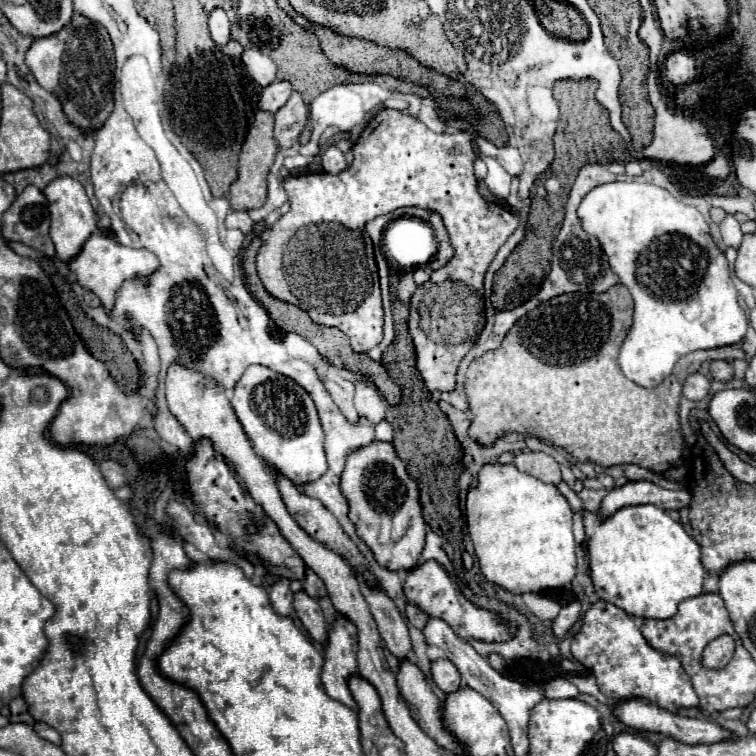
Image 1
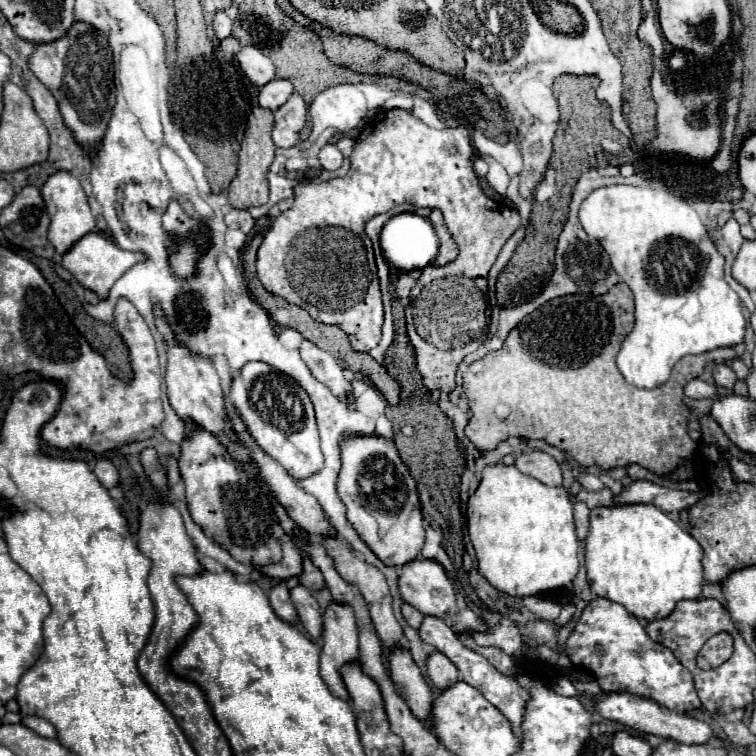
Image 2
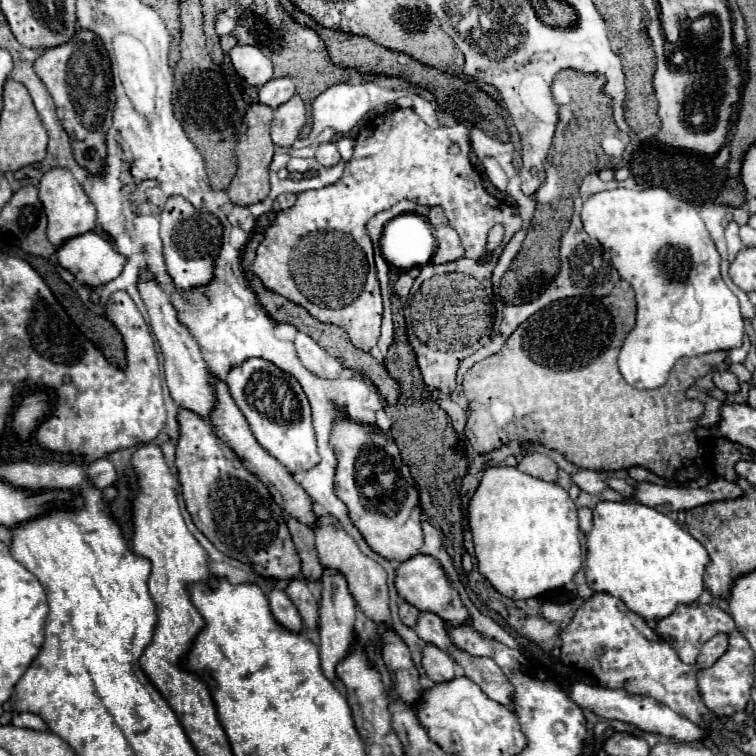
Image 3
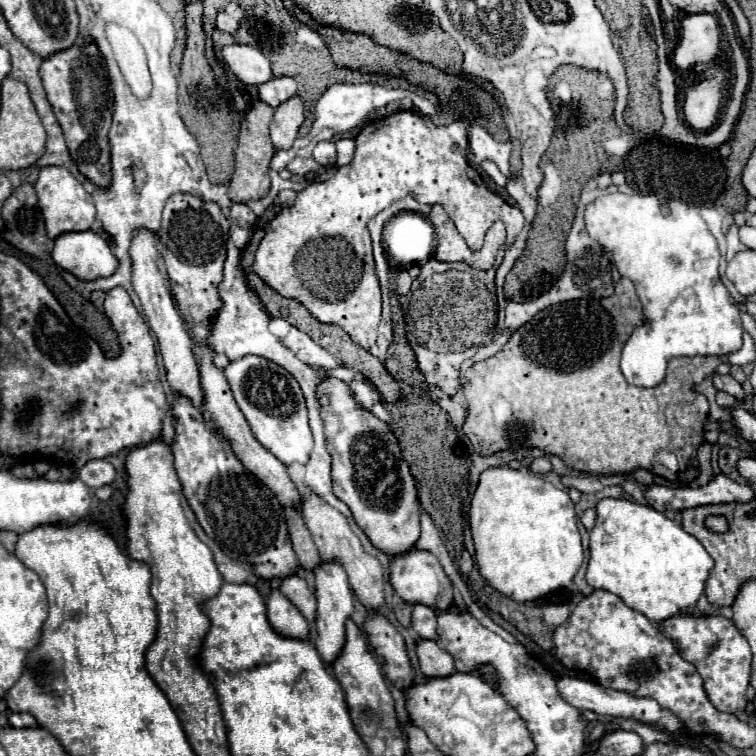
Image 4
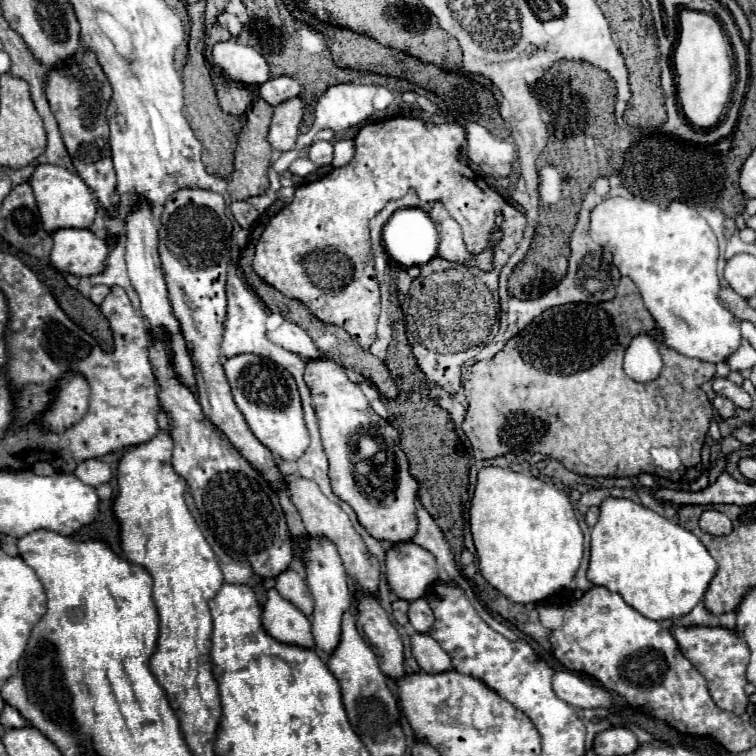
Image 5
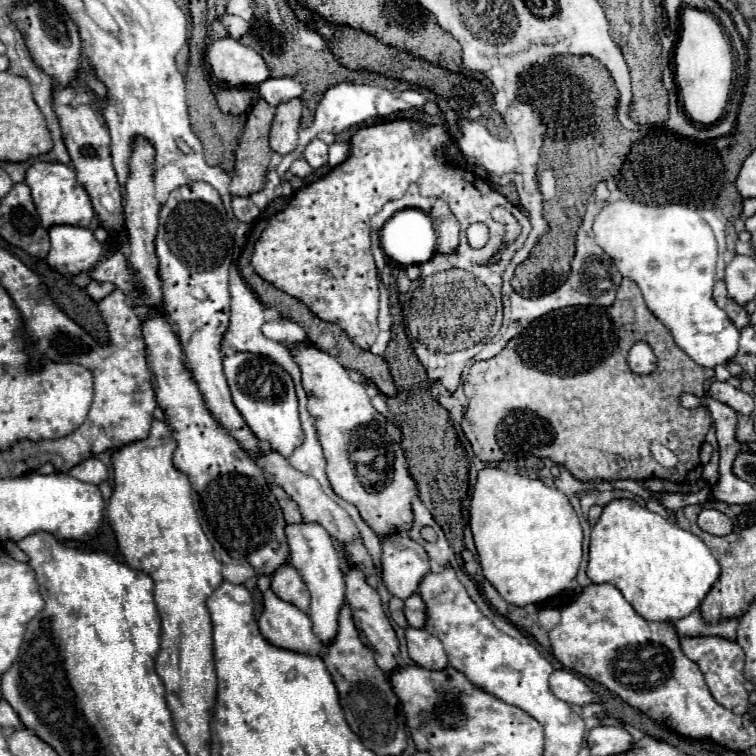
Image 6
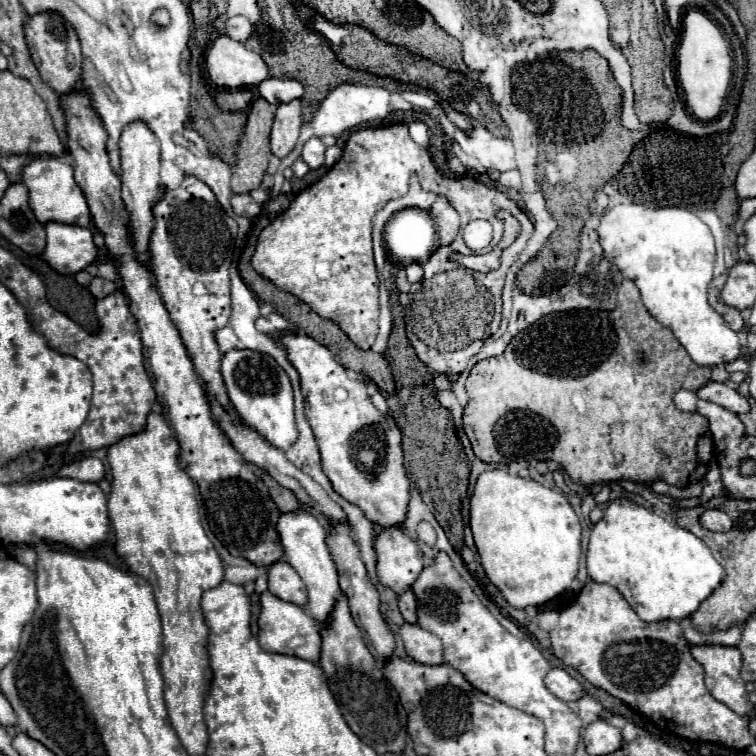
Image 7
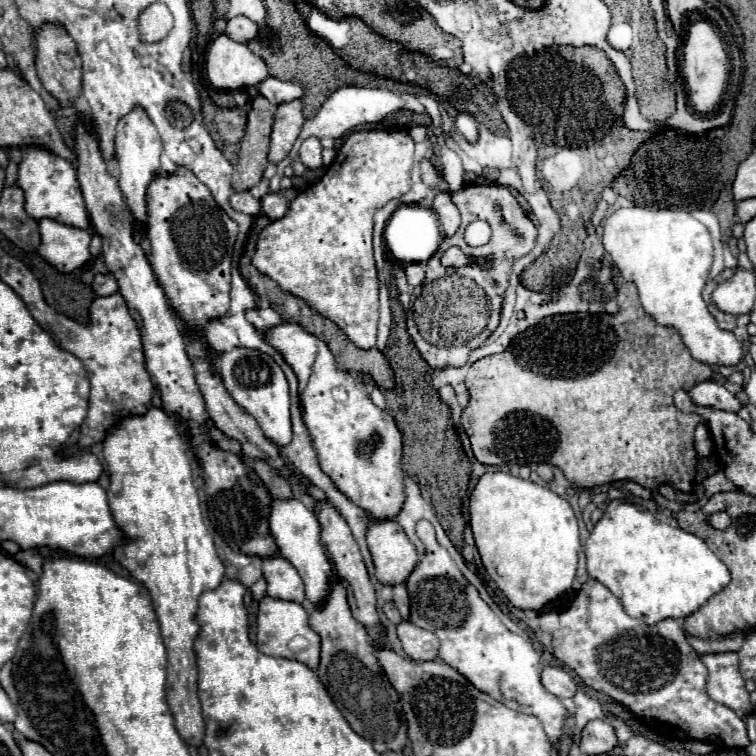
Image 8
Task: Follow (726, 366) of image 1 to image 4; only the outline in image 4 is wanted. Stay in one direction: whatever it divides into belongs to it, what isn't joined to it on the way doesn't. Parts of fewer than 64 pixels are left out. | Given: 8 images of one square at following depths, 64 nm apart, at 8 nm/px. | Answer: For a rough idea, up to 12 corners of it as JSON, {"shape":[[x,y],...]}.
{"shape":[[714,374],[714,386],[744,398],[742,386],[730,376]]}

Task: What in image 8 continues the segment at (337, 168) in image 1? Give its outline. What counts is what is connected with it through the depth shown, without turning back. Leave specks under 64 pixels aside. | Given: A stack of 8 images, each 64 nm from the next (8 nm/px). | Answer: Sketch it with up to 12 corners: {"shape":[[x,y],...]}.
{"shape":[[304,140],[300,160],[306,168],[322,166],[320,140]]}

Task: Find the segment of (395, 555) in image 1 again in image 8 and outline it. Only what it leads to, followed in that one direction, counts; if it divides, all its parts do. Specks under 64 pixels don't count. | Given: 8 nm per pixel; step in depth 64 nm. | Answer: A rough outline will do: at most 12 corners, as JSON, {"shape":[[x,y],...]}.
{"shape":[[298,324],[264,338],[320,468],[372,520],[404,504],[402,434]]}

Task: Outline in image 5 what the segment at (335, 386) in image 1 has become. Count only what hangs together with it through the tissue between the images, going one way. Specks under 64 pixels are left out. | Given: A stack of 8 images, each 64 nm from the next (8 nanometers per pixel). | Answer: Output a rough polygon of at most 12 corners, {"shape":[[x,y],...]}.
{"shape":[[284,322],[268,336],[304,360],[326,358],[300,326]]}

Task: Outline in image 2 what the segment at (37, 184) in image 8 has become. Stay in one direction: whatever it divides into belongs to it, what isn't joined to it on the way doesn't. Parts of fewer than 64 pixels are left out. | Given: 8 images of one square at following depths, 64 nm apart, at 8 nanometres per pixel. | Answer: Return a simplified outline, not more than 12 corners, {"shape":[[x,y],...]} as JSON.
{"shape":[[52,174],[42,186],[48,240],[66,254],[96,230],[78,178]]}

